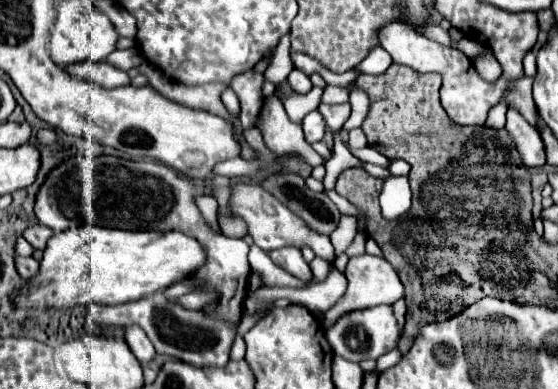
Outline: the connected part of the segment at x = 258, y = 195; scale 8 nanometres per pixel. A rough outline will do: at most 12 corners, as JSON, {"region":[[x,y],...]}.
{"region":[[231,184],[229,214],[267,250],[311,246],[333,260],[315,234],[257,184]]}

